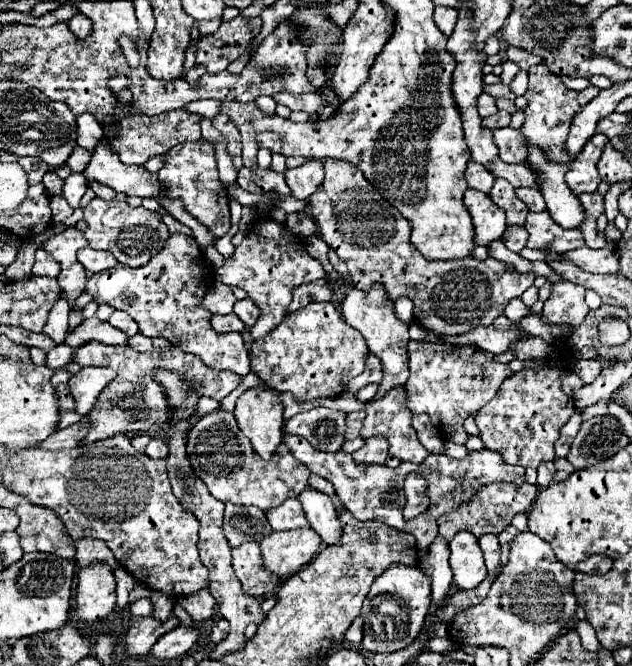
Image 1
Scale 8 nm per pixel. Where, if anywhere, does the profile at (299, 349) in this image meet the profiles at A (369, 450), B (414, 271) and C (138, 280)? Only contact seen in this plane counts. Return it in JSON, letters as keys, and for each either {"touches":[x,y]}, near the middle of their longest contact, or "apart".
{"A":"apart","B":"apart","C":{"touches":[249,359]}}

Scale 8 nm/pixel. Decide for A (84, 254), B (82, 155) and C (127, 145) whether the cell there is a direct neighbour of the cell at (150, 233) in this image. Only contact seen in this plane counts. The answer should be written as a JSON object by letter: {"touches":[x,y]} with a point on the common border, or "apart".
{"A":{"touches":[105,250]},"B":"apart","C":"apart"}

